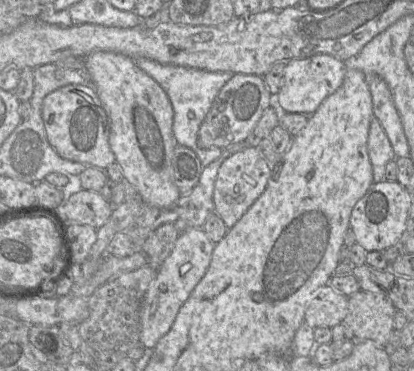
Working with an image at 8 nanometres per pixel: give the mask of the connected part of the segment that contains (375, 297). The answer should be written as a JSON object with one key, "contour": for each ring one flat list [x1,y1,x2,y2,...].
{"contour":[[359,290,348,297,347,314,340,324,347,326,356,340,372,340,385,347,394,330,395,312,385,295]]}

